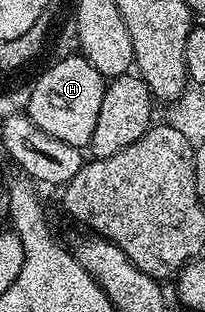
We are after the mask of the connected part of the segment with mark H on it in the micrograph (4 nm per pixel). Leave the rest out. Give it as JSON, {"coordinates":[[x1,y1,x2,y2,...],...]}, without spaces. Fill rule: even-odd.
{"coordinates":[[80,55,54,60,52,64,38,81,32,82,27,116,33,120,35,127,63,143,88,146,91,131,95,131,95,123,99,119,99,107,103,104,106,78,95,71,95,67,91,67,86,57]]}

